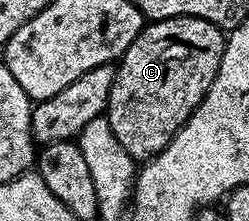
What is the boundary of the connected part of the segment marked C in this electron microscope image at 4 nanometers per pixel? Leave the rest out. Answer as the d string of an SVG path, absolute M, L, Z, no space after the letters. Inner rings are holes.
M172 17L146 24L131 47L127 47L120 57L113 75L113 85L107 94L111 131L115 131L115 139L119 139L127 155L134 159L148 159L165 150L167 143L171 143L173 136L185 126L186 119L207 95L219 71L226 40L226 34L215 23L198 17Z

